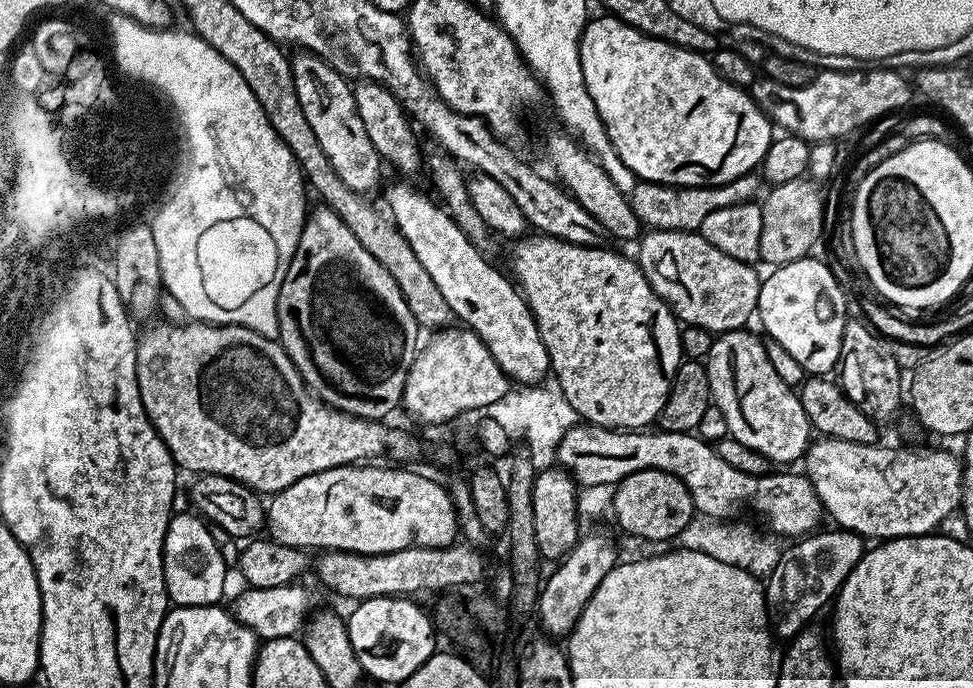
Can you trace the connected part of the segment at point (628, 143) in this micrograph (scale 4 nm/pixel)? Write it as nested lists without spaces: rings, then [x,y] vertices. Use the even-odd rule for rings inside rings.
[[[600,14],[597,18],[589,19],[581,35],[580,54],[582,62],[582,75],[585,78],[586,89],[597,106],[597,112],[605,126],[606,134],[613,144],[613,150],[617,152],[622,162],[636,175],[637,181],[649,180],[659,184],[676,184],[680,188],[697,188],[698,186],[718,186],[726,182],[734,182],[734,178],[742,178],[747,172],[756,172],[763,165],[764,155],[774,139],[774,125],[767,114],[760,109],[760,105],[752,98],[751,91],[745,90],[736,84],[732,84],[715,67],[713,61],[703,52],[695,52],[689,48],[683,48],[677,44],[671,44],[665,40],[659,40],[653,36],[647,36],[639,32],[637,28],[631,28],[623,24],[620,19],[611,14]]]

